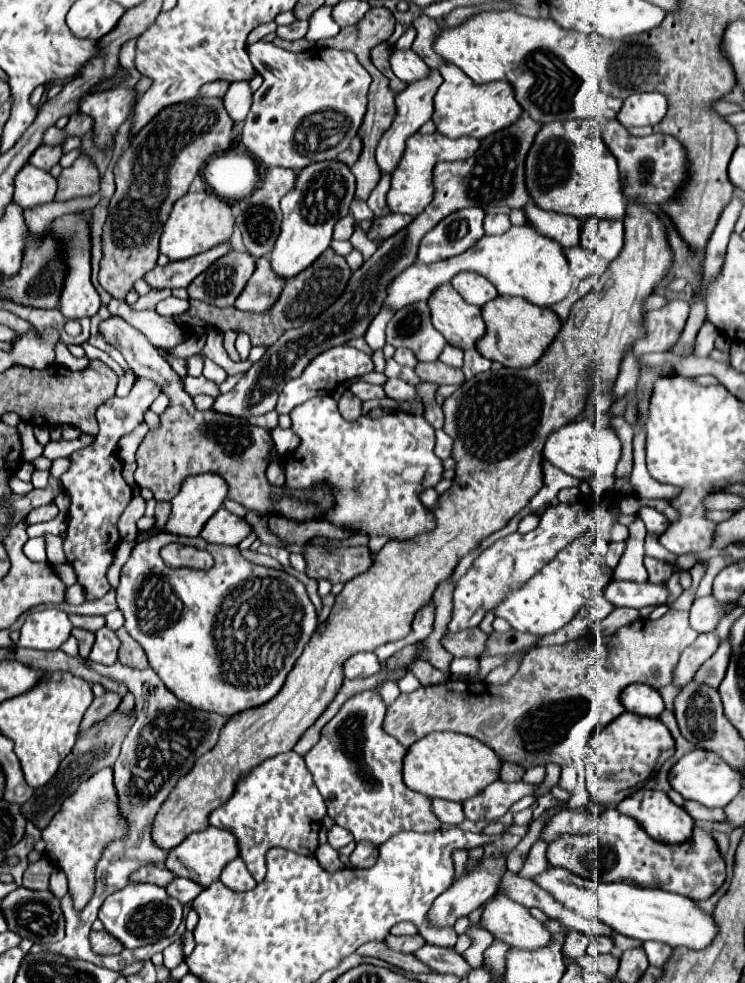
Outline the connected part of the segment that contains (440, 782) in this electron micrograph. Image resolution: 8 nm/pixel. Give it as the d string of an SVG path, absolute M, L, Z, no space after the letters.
M430 733L408 749L404 757L404 783L430 799L440 797L464 803L464 799L476 797L484 787L500 779L502 763L500 755L476 737L462 733Z

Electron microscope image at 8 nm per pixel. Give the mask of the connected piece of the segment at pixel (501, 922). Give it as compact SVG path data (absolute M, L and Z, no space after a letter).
M502 893L492 895L484 903L480 923L496 939L512 947L538 949L550 941L550 933L542 927L542 923L536 921L526 907Z

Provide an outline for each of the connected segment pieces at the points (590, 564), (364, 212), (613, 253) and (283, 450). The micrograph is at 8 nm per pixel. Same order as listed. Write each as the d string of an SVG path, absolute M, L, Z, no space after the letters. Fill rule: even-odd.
M592 535L576 539L564 551L552 559L540 573L536 573L522 589L510 593L502 603L494 607L496 617L502 617L510 623L514 631L532 633L532 635L548 635L564 627L578 609L596 593L602 593L604 587L612 579L612 569L606 565L604 557L592 555L590 551Z
M354 197L354 201L350 203L350 211L356 219L374 219L374 213L368 209L366 201L362 201L358 197Z
M588 219L582 223L580 247L590 249L602 255L608 263L614 261L624 245L624 225L622 221L608 221L608 219ZM594 221L596 227L594 227Z
M276 427L276 429L272 431L272 439L274 439L276 451L278 451L280 455L286 455L286 453L290 453L294 447L298 447L298 437L296 437L290 429L280 429L280 427Z

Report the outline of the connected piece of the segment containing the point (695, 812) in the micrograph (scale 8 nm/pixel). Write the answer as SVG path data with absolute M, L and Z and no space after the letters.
M686 801L684 809L692 815L694 821L698 823L710 823L710 821L726 821L722 809L708 809L696 801Z

